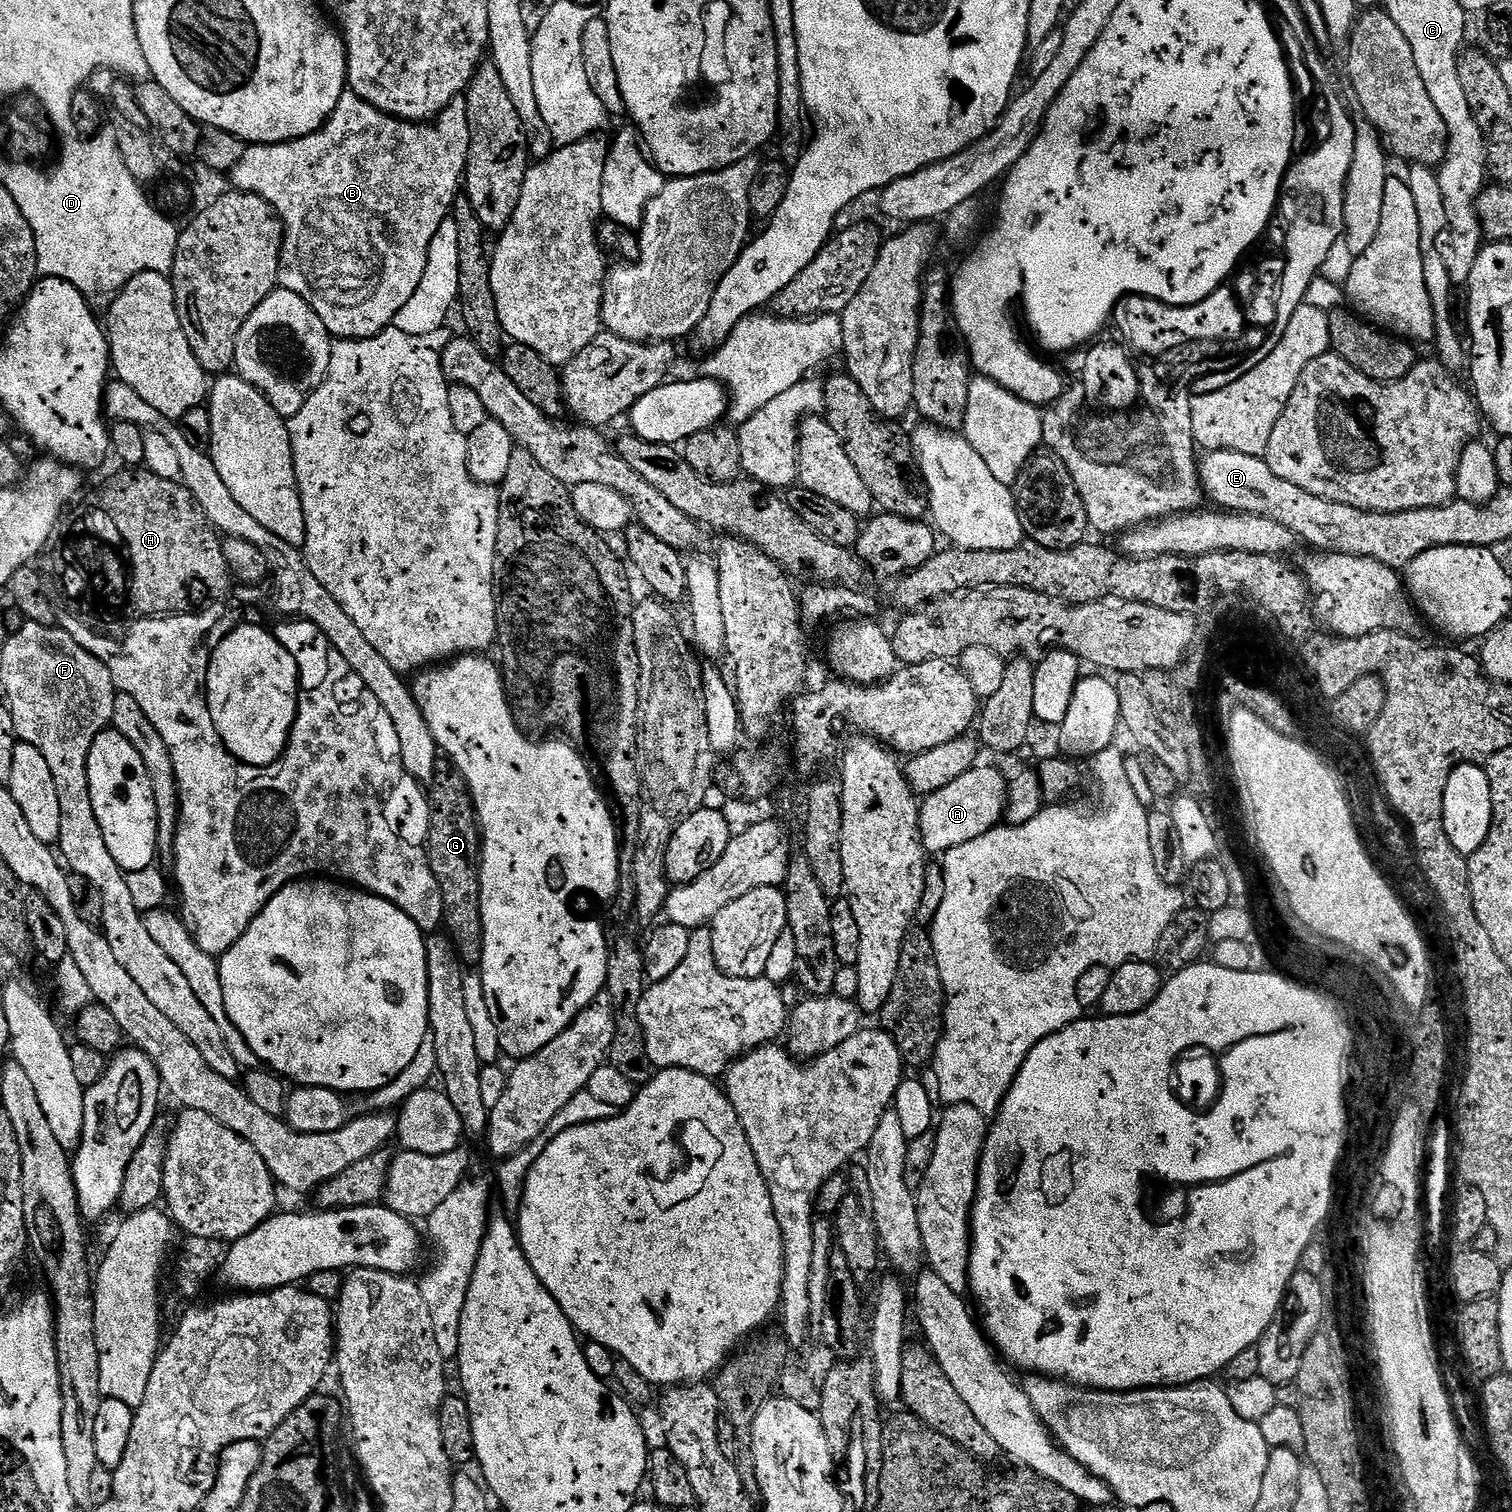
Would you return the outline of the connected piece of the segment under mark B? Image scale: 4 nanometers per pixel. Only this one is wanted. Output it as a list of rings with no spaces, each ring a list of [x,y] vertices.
[[[345,90],[342,98],[338,102],[338,106],[334,110],[331,118],[319,128],[314,134],[303,136],[297,140],[287,140],[285,144],[254,144],[245,147],[242,162],[238,162],[238,166],[230,174],[230,180],[233,180],[235,187],[242,192],[253,192],[262,198],[266,198],[266,202],[270,202],[270,206],[274,206],[274,210],[280,216],[280,221],[284,223],[284,249],[280,255],[280,279],[279,287],[290,290],[294,294],[298,294],[298,298],[302,298],[312,307],[314,314],[318,314],[318,318],[322,318],[322,322],[326,326],[326,330],[333,337],[341,340],[365,340],[371,336],[377,336],[379,332],[385,328],[391,328],[395,325],[398,310],[402,310],[402,306],[406,306],[406,302],[410,302],[414,290],[418,290],[418,282],[422,282],[422,274],[426,274],[426,262],[430,254],[430,242],[434,242],[434,234],[438,234],[438,226],[442,226],[444,220],[449,219],[452,203],[456,201],[456,197],[462,188],[464,179],[464,168],[468,164],[468,151],[470,150],[470,118],[468,117],[468,98],[467,95],[461,94],[456,96],[450,106],[446,106],[446,110],[442,110],[440,115],[431,122],[413,122],[410,120],[399,120],[397,116],[391,116],[385,112],[379,112],[374,106],[367,104],[360,96],[356,96],[350,90]]]

